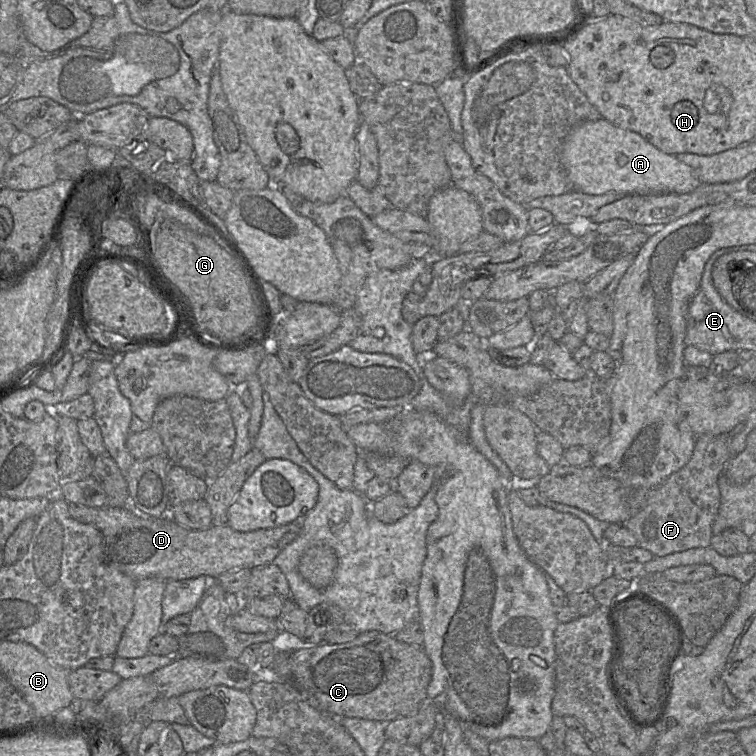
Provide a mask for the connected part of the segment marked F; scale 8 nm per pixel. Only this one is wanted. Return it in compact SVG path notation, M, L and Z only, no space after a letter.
M730 434L696 436L688 463L652 489L646 506L624 523L635 536L638 547L650 551L654 556L665 556L711 546L712 524L720 506L718 479L731 458L731 438Z

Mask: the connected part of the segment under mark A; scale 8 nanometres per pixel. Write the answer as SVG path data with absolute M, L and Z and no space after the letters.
M604 118L576 125L562 146L561 162L574 186L586 194L617 191L627 194L693 191L701 182L693 169L648 142L640 134L615 126Z

